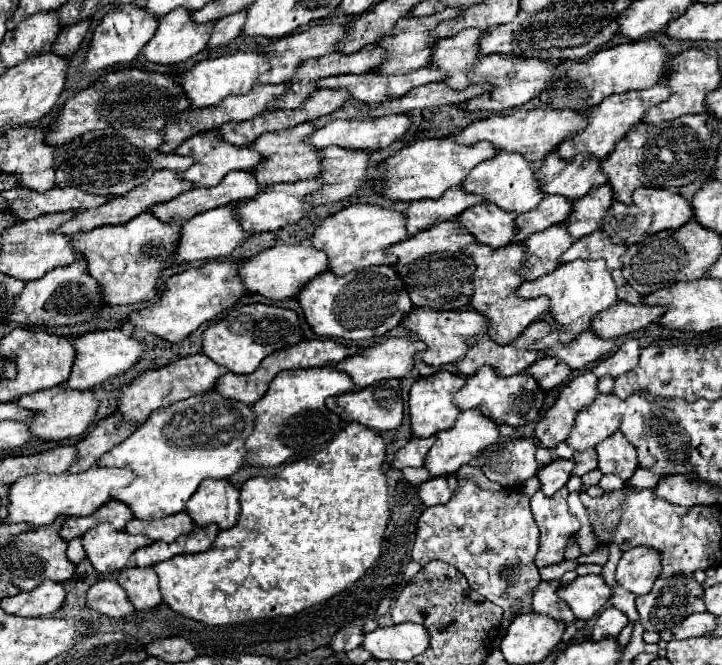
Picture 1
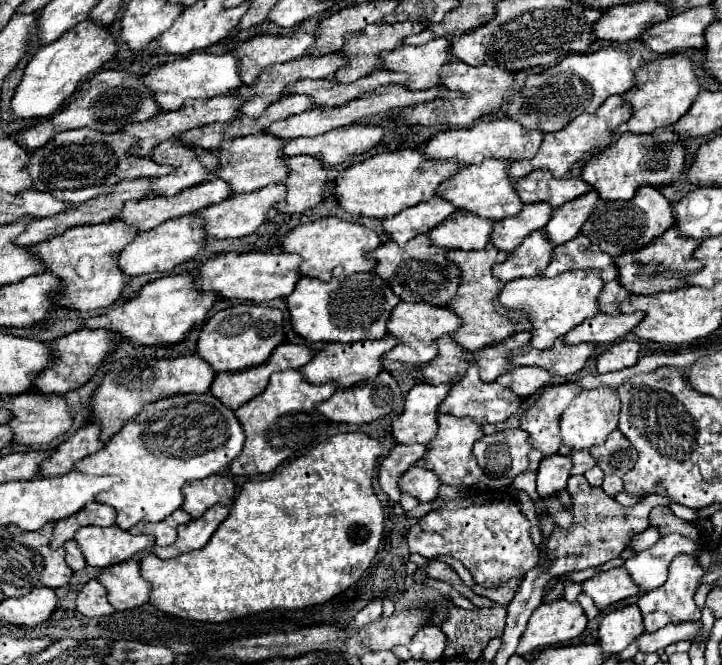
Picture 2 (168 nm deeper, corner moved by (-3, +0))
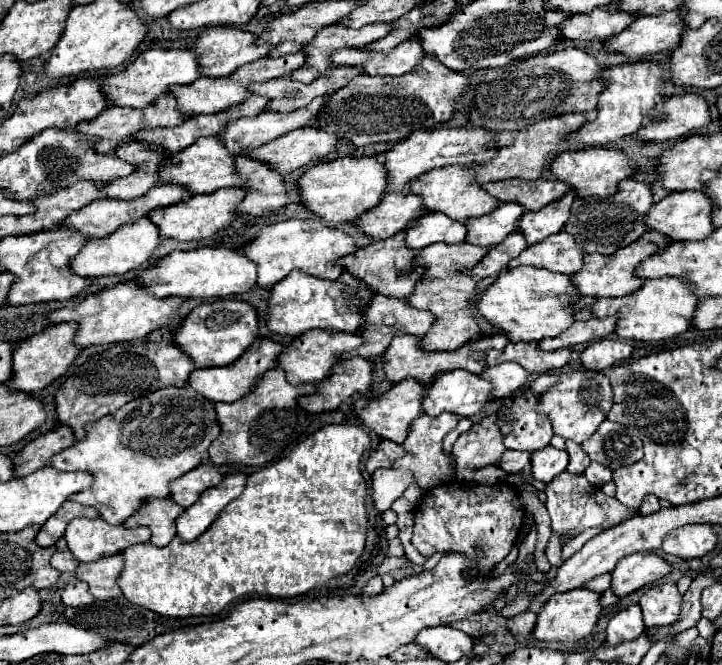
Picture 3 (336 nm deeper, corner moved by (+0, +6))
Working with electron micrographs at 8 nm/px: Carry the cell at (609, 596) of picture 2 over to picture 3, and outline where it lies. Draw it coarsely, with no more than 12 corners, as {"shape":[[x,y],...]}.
{"shape":[[653,551],[623,557],[611,589],[625,597],[669,575],[671,563]]}

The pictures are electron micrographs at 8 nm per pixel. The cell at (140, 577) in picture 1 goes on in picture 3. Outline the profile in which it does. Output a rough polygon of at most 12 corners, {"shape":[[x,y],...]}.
{"shape":[[123,557],[81,563],[75,577],[95,599],[119,597]]}

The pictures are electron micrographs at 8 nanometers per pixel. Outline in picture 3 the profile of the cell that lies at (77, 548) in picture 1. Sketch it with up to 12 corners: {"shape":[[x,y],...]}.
{"shape":[[63,539],[57,551],[51,565],[61,573],[75,571],[79,561],[69,553]]}

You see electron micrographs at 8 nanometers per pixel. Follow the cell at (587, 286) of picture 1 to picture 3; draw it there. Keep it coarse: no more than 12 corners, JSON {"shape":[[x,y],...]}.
{"shape":[[517,267],[477,301],[509,341],[573,325],[569,275]]}

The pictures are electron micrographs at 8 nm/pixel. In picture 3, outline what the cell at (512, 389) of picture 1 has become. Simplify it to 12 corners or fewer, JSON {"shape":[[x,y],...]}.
{"shape":[[469,371],[437,373],[423,411],[477,415],[491,385]]}

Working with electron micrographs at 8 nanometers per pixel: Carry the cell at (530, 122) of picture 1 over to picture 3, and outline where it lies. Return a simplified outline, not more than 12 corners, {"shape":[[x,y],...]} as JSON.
{"shape":[[415,131],[385,151],[385,191],[431,169],[489,161],[493,133]]}

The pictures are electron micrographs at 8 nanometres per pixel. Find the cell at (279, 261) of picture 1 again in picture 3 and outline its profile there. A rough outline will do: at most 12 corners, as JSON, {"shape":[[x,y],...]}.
{"shape":[[237,249],[173,251],[135,279],[155,297],[223,299],[255,287]]}

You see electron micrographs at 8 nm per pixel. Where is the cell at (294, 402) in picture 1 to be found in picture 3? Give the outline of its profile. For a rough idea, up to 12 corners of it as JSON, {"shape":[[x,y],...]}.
{"shape":[[265,371],[233,405],[215,403],[217,465],[263,467],[307,437],[297,397]]}

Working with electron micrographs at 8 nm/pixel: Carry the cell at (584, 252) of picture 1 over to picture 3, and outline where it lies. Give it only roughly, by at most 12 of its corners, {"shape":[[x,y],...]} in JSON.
{"shape":[[559,231],[529,245],[509,269],[531,265],[571,275],[583,251]]}

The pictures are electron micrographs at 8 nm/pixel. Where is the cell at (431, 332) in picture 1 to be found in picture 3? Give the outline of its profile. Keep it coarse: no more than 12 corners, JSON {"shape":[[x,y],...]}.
{"shape":[[373,295],[359,329],[359,357],[383,355],[397,335],[423,337],[429,311]]}

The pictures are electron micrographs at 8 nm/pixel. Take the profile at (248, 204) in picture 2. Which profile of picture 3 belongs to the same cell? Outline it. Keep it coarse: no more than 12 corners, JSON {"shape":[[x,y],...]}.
{"shape":[[247,189],[187,195],[147,217],[161,237],[207,239],[231,225]]}

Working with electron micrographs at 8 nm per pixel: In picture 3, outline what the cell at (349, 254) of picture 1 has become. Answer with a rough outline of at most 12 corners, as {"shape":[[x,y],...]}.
{"shape":[[301,219],[263,227],[243,251],[257,285],[293,269],[339,277],[357,247],[339,229]]}

